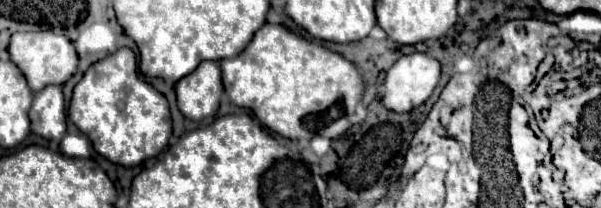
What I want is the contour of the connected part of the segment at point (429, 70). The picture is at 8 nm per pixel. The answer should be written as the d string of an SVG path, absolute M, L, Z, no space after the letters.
M427 53L403 55L385 77L383 105L391 111L411 111L425 103L441 77L441 65Z

